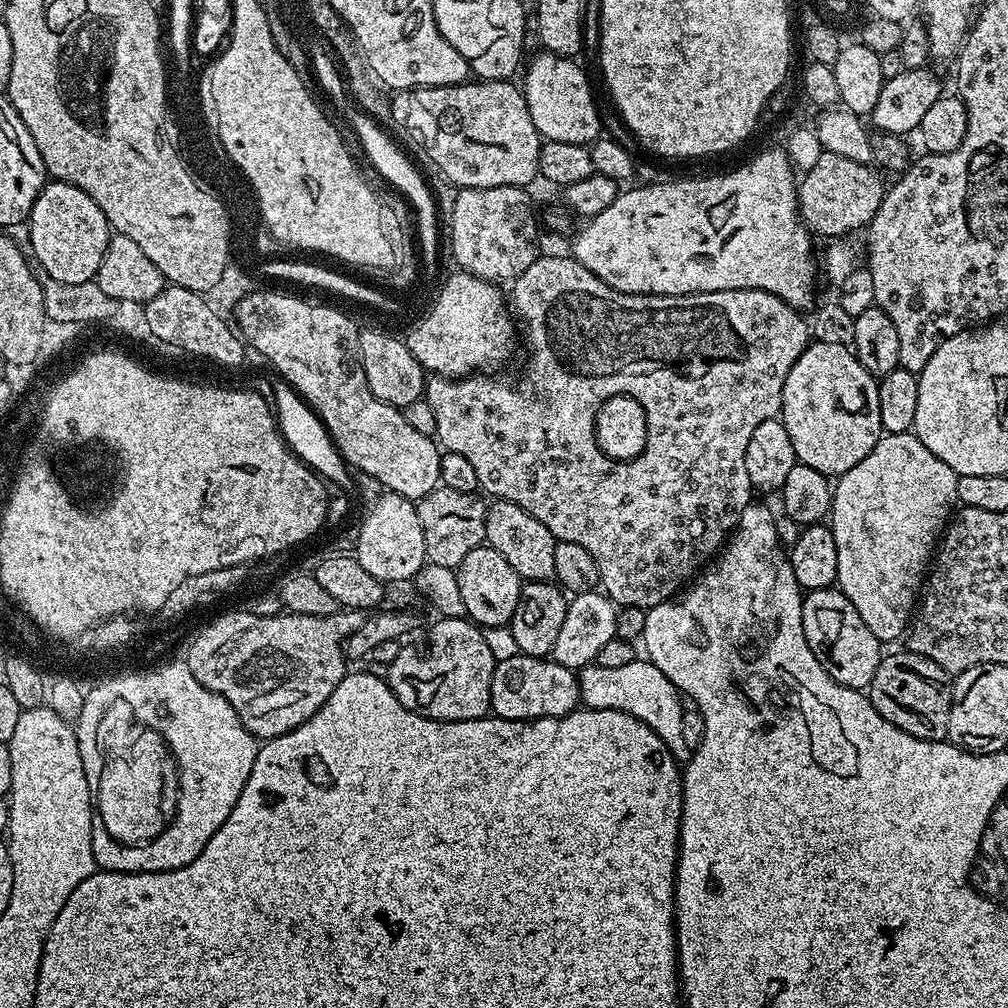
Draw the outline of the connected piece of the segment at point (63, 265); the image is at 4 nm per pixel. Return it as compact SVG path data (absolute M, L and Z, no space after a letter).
M52 180L45 183L44 189L38 194L26 223L35 263L51 278L64 283L96 279L96 271L98 266L102 266L102 258L106 254L110 229L106 214L98 210L94 198L78 190L78 186Z

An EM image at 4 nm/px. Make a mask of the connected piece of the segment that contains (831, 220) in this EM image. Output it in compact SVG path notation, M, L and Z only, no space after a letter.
M824 150L818 162L798 180L796 201L800 203L804 225L817 237L832 236L828 238L844 238L847 232L867 229L874 214L878 214L878 206L882 206L886 191L883 178L871 163L859 164Z

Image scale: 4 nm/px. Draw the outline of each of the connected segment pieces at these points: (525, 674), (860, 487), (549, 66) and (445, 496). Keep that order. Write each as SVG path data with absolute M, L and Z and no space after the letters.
M519 654L505 661L496 661L494 682L490 682L490 702L491 715L501 720L537 720L543 716L565 716L581 707L582 684L573 669L562 666L557 660Z
M889 432L846 474L835 481L832 489L830 527L838 546L836 584L845 598L858 610L858 618L870 626L870 634L881 642L905 635L914 616L926 573L934 560L938 541L953 515L956 499L956 471L942 458L930 454L912 432Z
M543 50L533 55L523 69L524 84L522 91L530 118L545 141L591 145L593 140L602 136L602 112L596 109L596 100L592 97L592 84L588 76L576 65L575 59L555 56Z
M437 486L430 494L415 501L418 522L422 522L424 558L427 563L457 569L462 558L470 554L470 550L479 548L485 543L488 504L480 501L478 497L476 492Z

